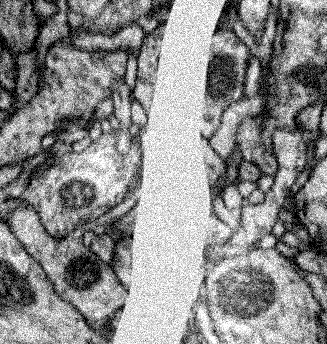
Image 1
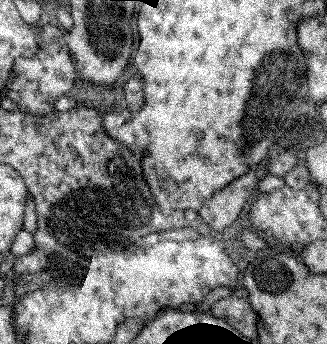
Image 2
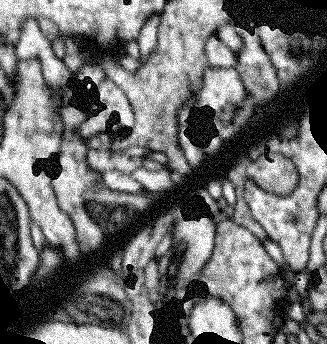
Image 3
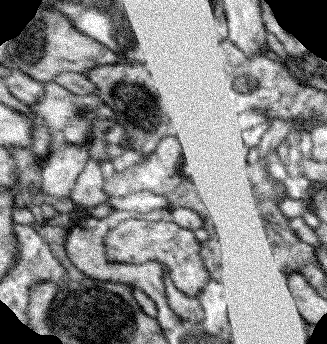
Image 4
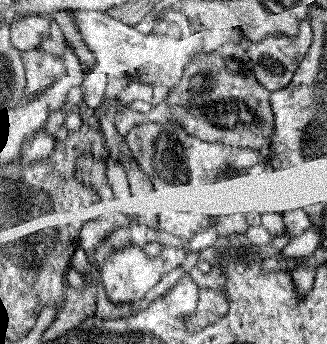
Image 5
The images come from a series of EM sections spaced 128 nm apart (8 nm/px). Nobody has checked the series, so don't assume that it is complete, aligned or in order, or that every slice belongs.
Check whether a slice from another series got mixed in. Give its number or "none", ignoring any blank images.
2

